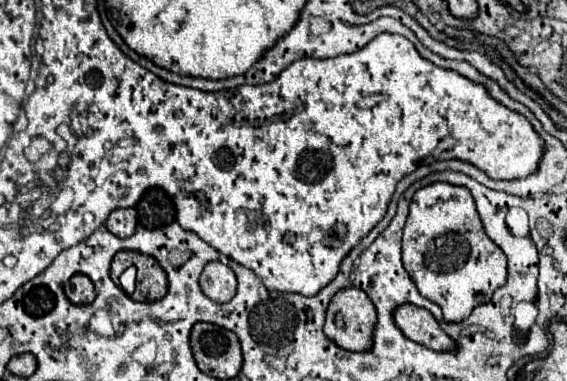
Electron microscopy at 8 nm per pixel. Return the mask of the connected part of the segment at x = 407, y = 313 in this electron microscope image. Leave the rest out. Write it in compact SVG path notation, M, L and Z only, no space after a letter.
M405 305L395 311L395 321L405 337L421 343L433 351L457 351L455 341L439 327L427 309Z

